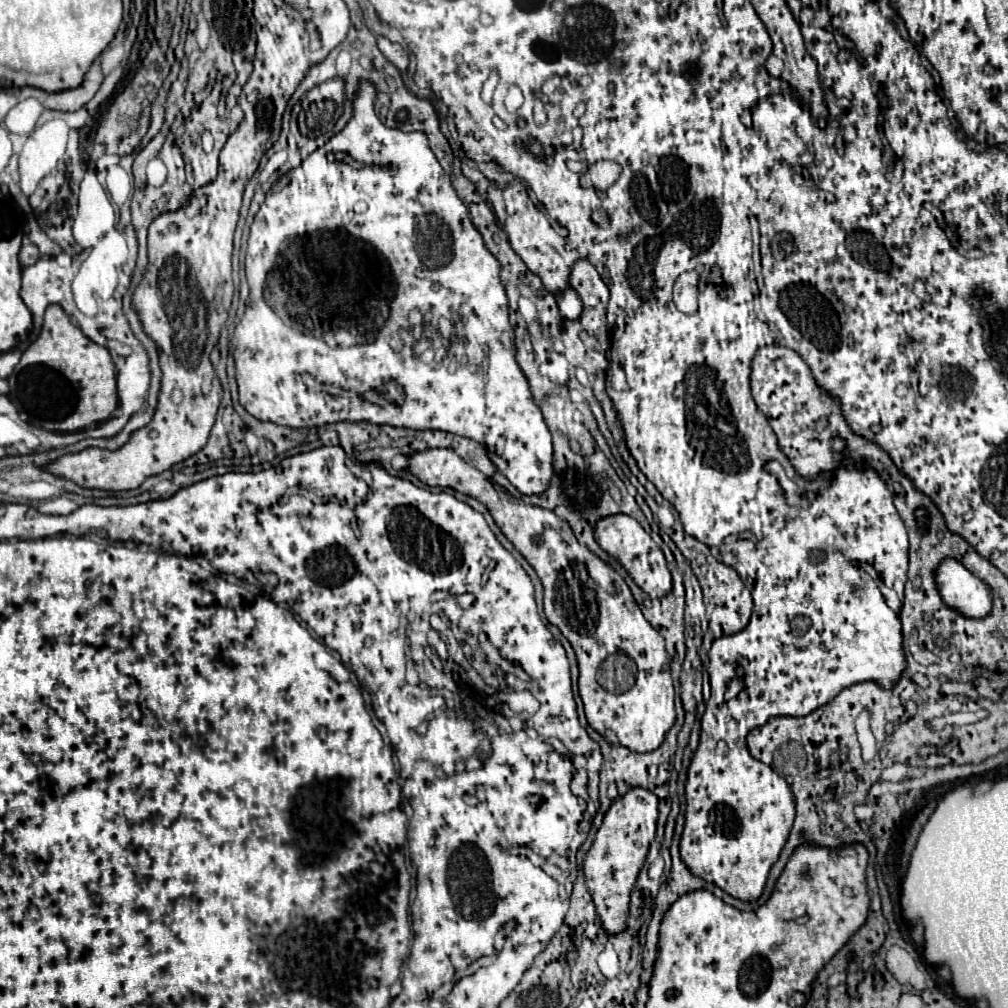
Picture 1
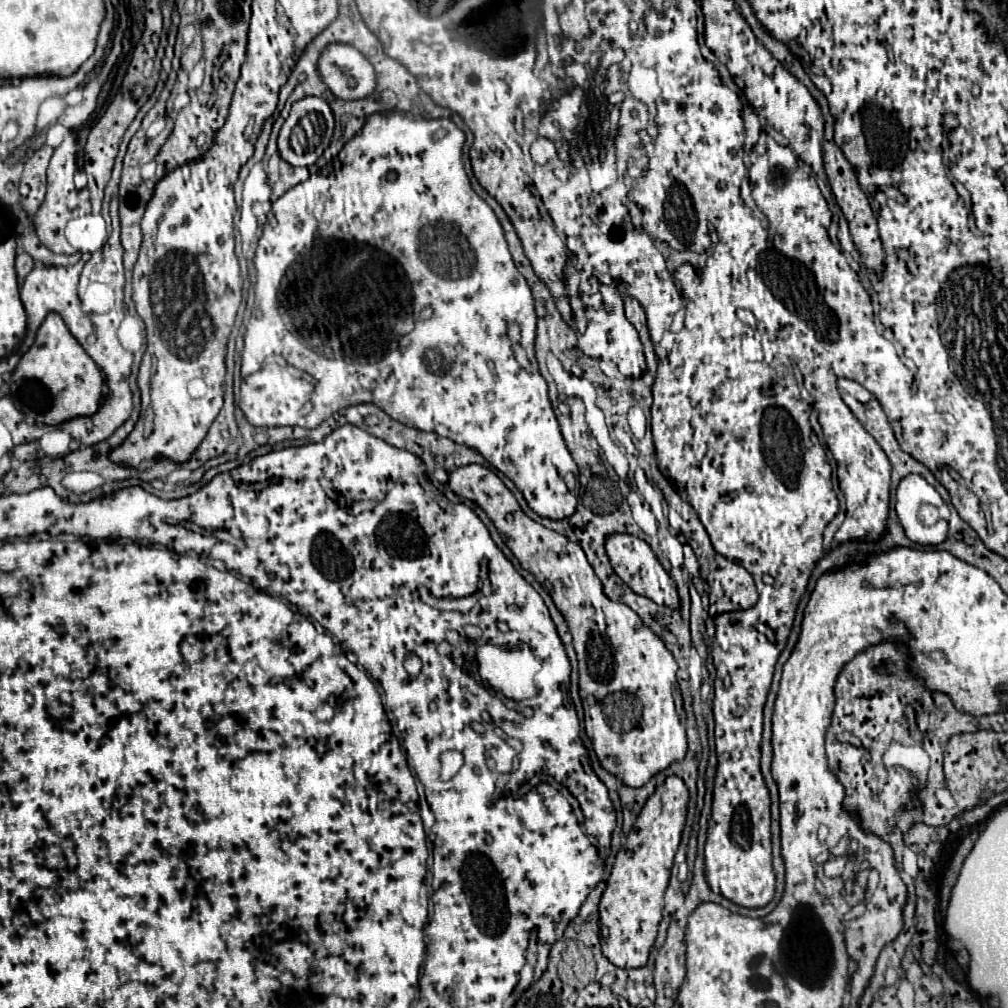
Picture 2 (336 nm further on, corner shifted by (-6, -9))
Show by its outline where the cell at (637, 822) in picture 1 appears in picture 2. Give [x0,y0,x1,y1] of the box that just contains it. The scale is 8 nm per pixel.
[599,777,687,969]

